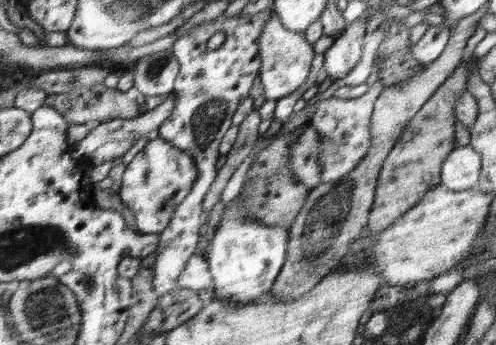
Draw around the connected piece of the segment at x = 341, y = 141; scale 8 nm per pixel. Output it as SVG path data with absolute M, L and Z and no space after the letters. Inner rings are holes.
M381 80L370 87L360 98L336 98L322 100L312 119L309 120L320 137L318 160L320 163L320 183L323 185L343 181L367 156L371 146L371 117L374 116L375 101L384 90Z

